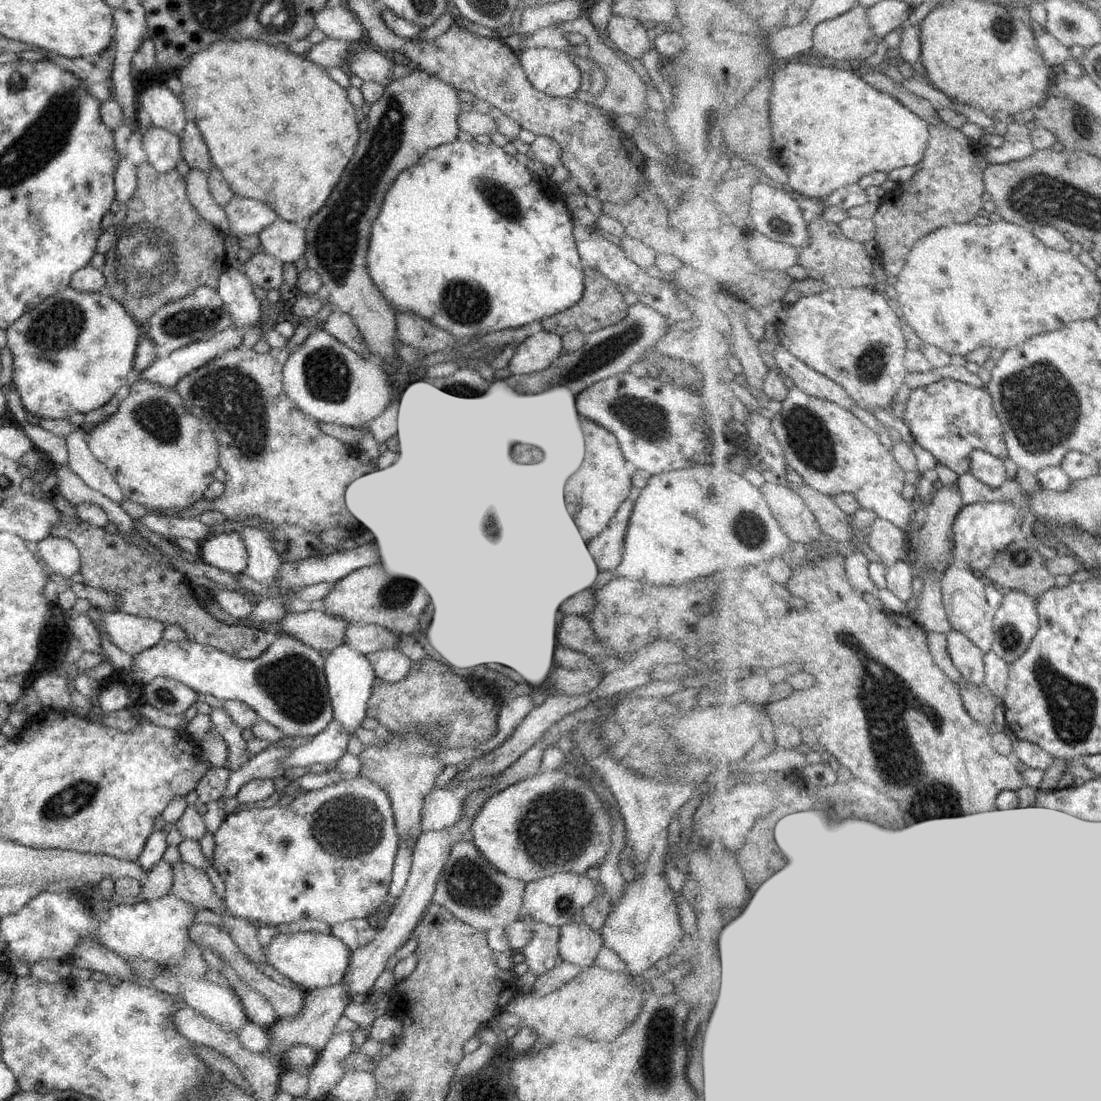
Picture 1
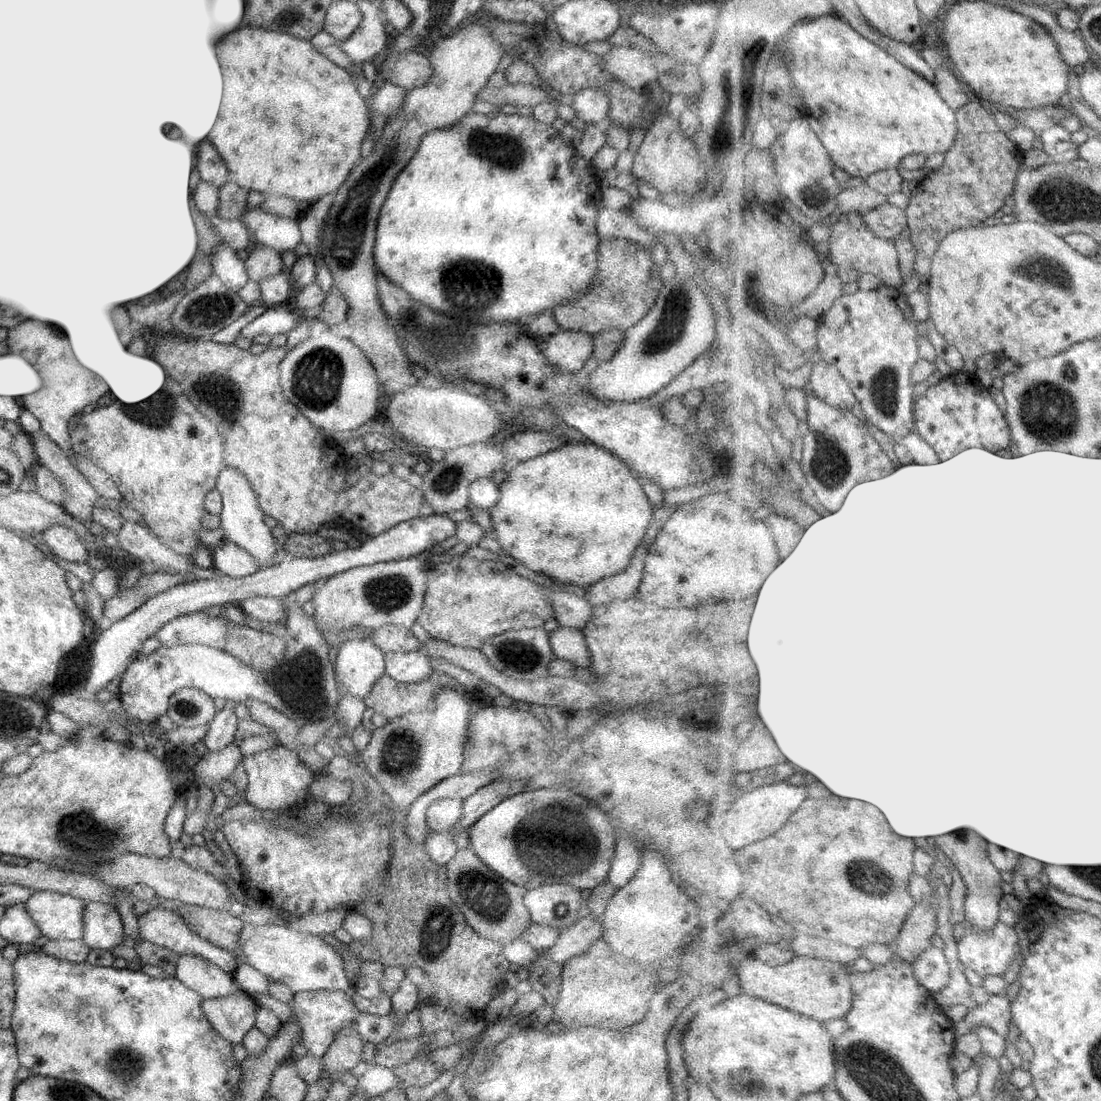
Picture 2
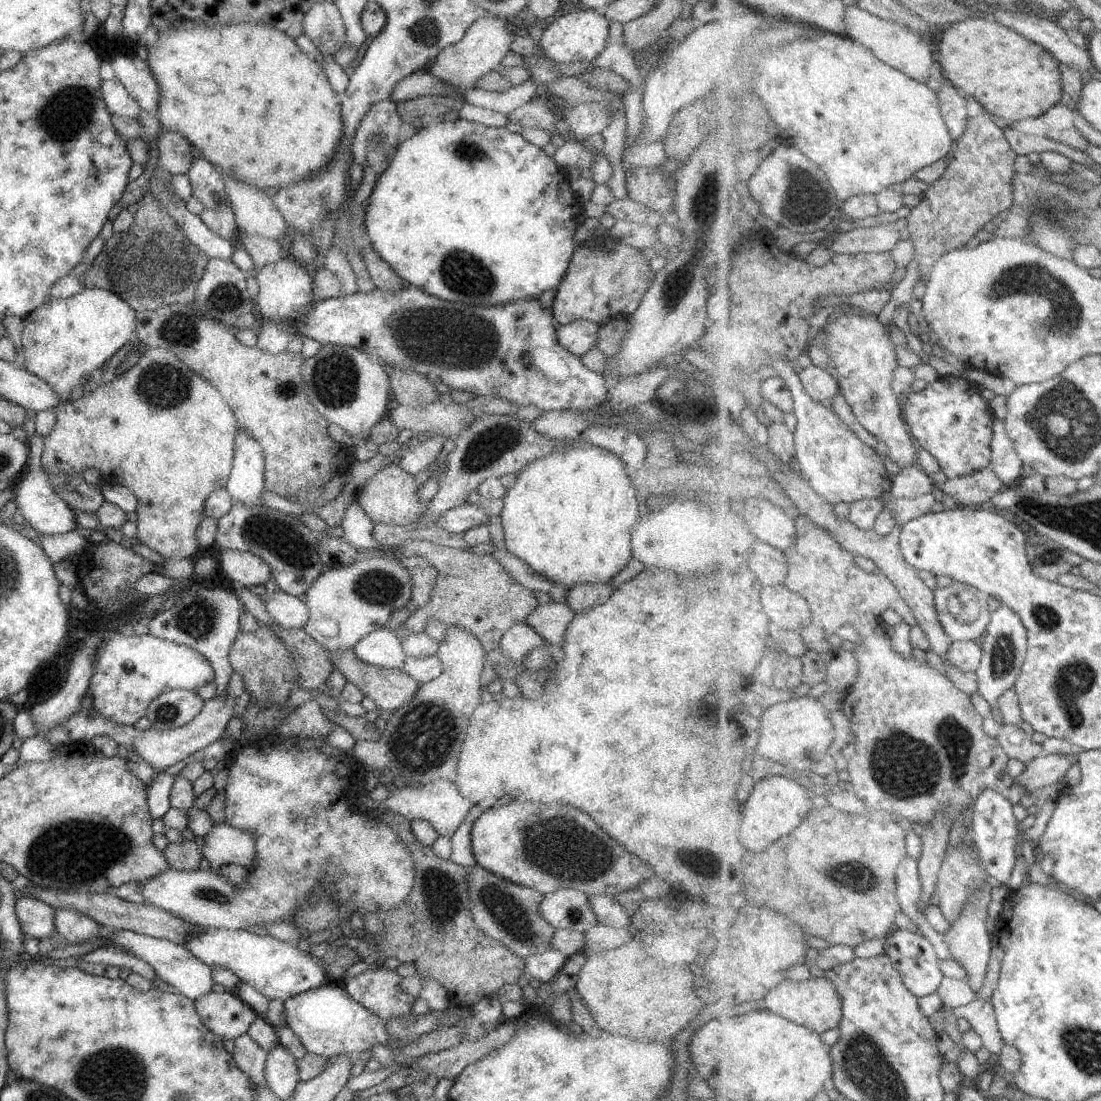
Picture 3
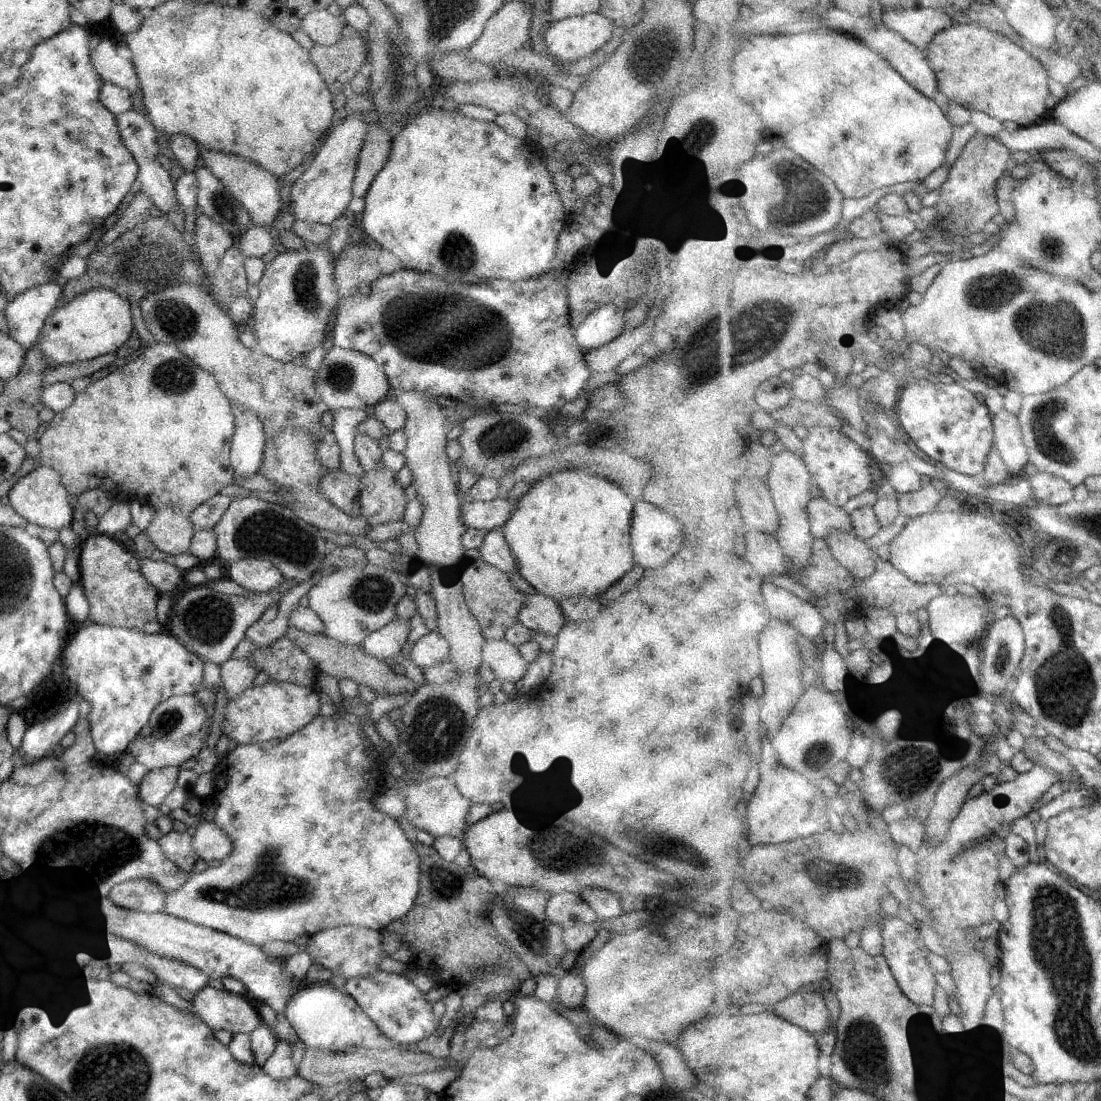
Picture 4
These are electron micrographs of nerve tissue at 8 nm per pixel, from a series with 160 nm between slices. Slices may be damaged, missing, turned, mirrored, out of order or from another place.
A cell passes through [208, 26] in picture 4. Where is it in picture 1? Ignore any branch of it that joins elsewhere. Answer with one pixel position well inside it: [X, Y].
[281, 130]

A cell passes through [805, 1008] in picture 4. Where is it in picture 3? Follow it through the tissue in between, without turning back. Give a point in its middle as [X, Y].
[817, 1005]

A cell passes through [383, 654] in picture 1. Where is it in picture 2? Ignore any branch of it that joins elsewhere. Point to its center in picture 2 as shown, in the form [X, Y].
[408, 668]

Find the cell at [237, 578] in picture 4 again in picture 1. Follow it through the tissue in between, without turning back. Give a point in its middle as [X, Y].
[226, 552]

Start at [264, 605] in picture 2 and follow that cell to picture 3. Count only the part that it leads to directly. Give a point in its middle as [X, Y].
[288, 611]

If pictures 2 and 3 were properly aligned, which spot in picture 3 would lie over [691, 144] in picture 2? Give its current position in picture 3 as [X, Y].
[677, 169]

